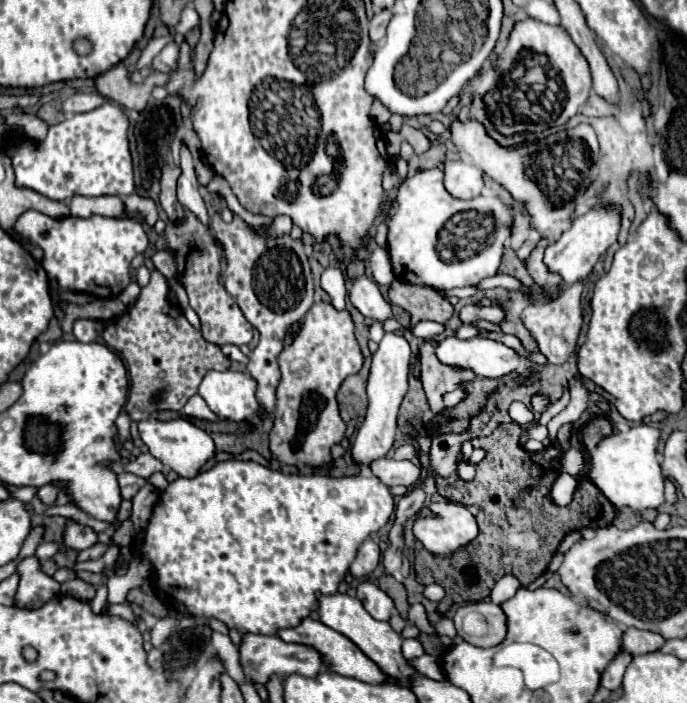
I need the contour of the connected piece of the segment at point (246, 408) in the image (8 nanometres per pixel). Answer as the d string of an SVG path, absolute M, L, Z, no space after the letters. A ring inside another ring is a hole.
M208 371L198 393L222 419L244 421L260 411L256 387L256 379L252 379L248 373Z

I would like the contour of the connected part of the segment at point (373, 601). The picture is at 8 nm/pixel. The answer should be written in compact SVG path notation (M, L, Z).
M364 581L358 585L358 599L362 601L364 609L378 621L390 621L390 615L392 615L392 609L394 609L394 603L392 599L380 589L376 587L374 583L370 581Z

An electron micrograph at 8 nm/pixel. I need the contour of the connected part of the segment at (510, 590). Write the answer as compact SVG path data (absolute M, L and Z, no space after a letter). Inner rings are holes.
M504 575L504 577L494 585L494 589L492 589L492 593L490 593L490 599L498 605L498 603L510 599L518 589L520 589L520 581L518 581L514 575Z

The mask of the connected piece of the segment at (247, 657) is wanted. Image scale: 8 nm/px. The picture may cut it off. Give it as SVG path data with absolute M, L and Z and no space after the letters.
M244 635L242 643L240 643L240 665L244 669L244 675L250 683L266 683L268 677L272 673L278 673L282 677L298 673L304 677L314 677L322 671L322 661L320 655L306 647L306 645L294 645L294 643L284 643L280 637L270 635L270 637L262 637L262 635Z

